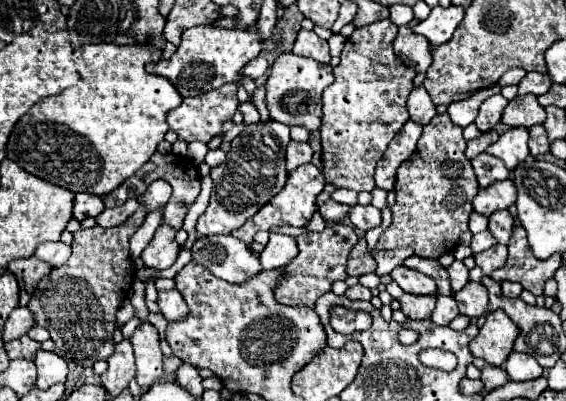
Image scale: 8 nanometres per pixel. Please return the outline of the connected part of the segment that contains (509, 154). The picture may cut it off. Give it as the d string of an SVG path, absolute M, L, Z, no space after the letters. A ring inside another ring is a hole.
M510 128L500 136L498 142L488 146L488 154L500 158L508 170L514 170L520 162L528 158L528 130L526 128Z

